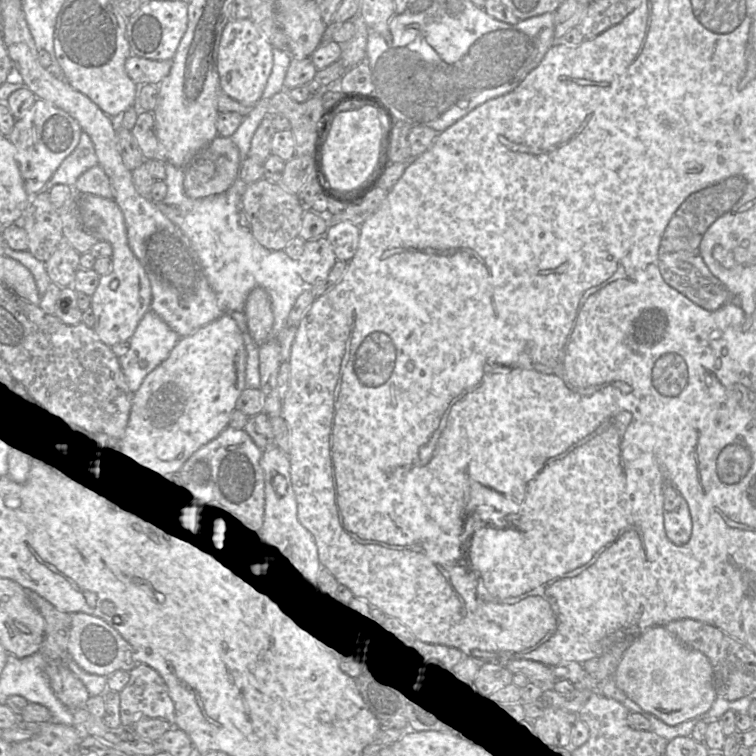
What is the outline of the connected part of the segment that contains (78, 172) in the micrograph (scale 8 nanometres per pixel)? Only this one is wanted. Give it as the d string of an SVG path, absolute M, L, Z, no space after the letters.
M82 131L77 147L63 160L42 191L49 191L56 184L73 187L84 172L96 165L99 163L94 144L90 136Z

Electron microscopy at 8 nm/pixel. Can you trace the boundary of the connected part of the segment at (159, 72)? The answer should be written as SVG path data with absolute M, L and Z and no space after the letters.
M131 55L125 62L125 70L136 85L159 83L169 74L172 60L150 60Z

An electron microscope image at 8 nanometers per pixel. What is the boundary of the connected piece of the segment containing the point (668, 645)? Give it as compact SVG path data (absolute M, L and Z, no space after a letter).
M665 626L650 627L631 641L614 679L616 686L644 711L668 725L678 725L706 713L717 699L709 658L683 644Z

